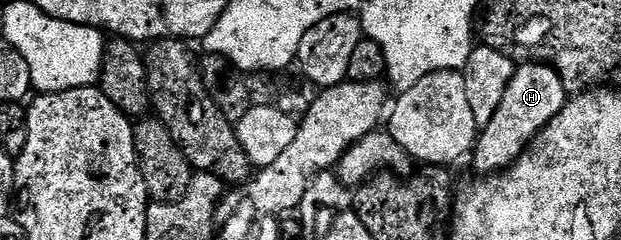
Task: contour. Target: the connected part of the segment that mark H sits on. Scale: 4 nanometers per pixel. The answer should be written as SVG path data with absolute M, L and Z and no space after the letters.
M519 63L515 68L497 113L489 125L482 128L476 138L471 161L481 175L496 174L506 170L519 159L539 131L547 127L564 107L569 93L564 89L554 66L536 63Z

